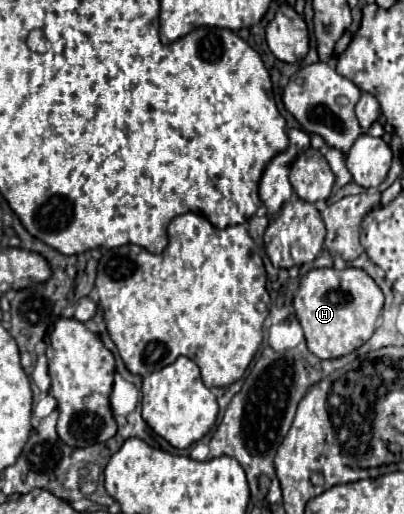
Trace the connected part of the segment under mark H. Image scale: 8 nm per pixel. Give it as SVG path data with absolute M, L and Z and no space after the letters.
M347 267L347 269L313 269L307 275L301 277L299 289L295 293L293 299L293 307L295 307L295 315L305 331L305 341L307 347L313 355L317 355L319 359L337 359L343 355L353 353L357 347L361 347L375 331L375 321L381 315L383 309L383 293L377 287L377 283L361 269L355 267Z

